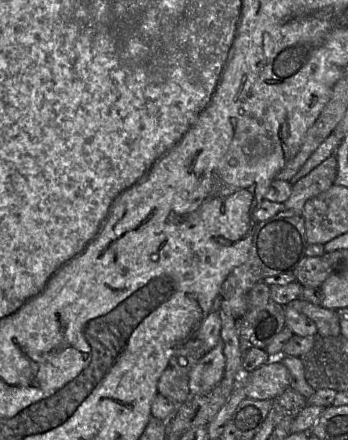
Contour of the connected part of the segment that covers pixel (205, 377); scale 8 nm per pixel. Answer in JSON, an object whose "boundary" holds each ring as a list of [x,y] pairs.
{"boundary":[[[220,339],[190,371],[190,396],[207,394],[219,384],[224,376],[225,362],[224,344]]]}

